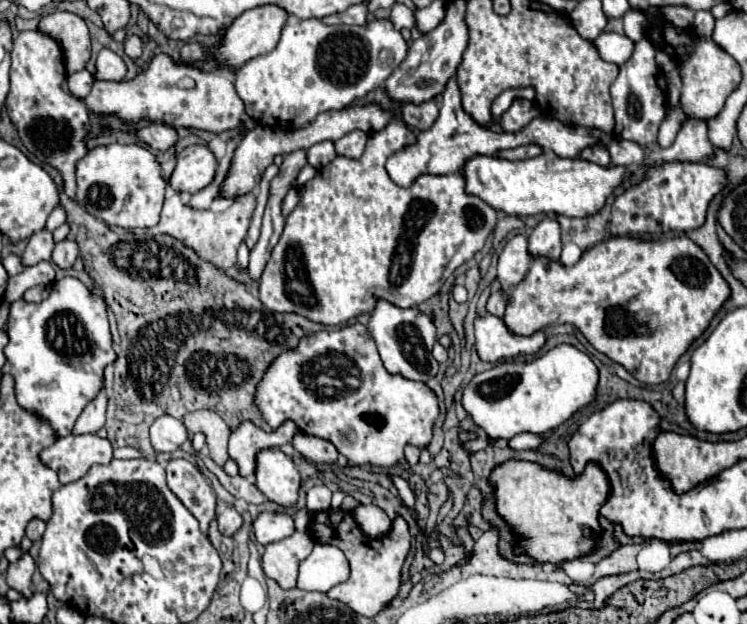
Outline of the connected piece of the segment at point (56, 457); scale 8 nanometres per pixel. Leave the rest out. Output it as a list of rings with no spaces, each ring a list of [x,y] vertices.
[[[81,434],[57,438],[49,448],[41,450],[39,460],[55,472],[61,472],[61,484],[81,478],[91,466],[111,462],[113,448],[109,440],[97,434]]]

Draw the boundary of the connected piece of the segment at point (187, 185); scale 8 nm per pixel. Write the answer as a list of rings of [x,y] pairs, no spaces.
[[[205,144],[187,146],[177,154],[175,168],[169,176],[169,184],[177,192],[199,192],[215,178],[217,158]]]

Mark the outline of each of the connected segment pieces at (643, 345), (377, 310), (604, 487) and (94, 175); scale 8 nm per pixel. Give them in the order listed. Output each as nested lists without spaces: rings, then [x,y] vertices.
[[[687,236],[659,242],[609,238],[587,250],[571,268],[559,262],[547,262],[547,258],[535,258],[527,276],[509,294],[503,322],[517,336],[531,336],[551,324],[573,324],[599,352],[619,362],[639,382],[661,384],[671,376],[681,354],[705,332],[729,296],[731,288],[725,278],[711,264],[709,256]]]
[[[377,298],[367,328],[379,348],[379,356],[385,368],[393,374],[403,374],[405,378],[419,382],[427,382],[437,374],[439,364],[431,356],[431,348],[435,344],[435,326],[431,318],[419,308],[397,308],[385,298]]]
[[[507,460],[489,474],[497,514],[509,524],[515,536],[515,554],[527,554],[539,564],[563,564],[587,556],[595,550],[601,534],[599,510],[611,494],[611,484],[603,468],[589,462],[579,476],[565,476],[527,460]]]
[[[109,144],[93,148],[77,162],[77,196],[75,202],[95,218],[119,228],[149,228],[159,222],[159,212],[165,198],[167,178],[161,176],[157,158],[143,146]]]

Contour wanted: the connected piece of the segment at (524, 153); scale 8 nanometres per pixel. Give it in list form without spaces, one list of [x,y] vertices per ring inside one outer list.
[[[519,146],[513,150],[501,150],[497,156],[505,160],[525,160],[529,156],[539,156],[543,150],[539,146]]]

